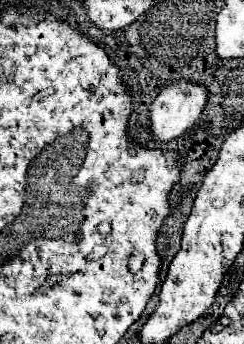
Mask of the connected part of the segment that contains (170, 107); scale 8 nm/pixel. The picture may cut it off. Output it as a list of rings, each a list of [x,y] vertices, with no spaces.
[[[190,81],[170,83],[148,109],[148,131],[152,141],[168,143],[184,135],[200,117],[208,91]]]

